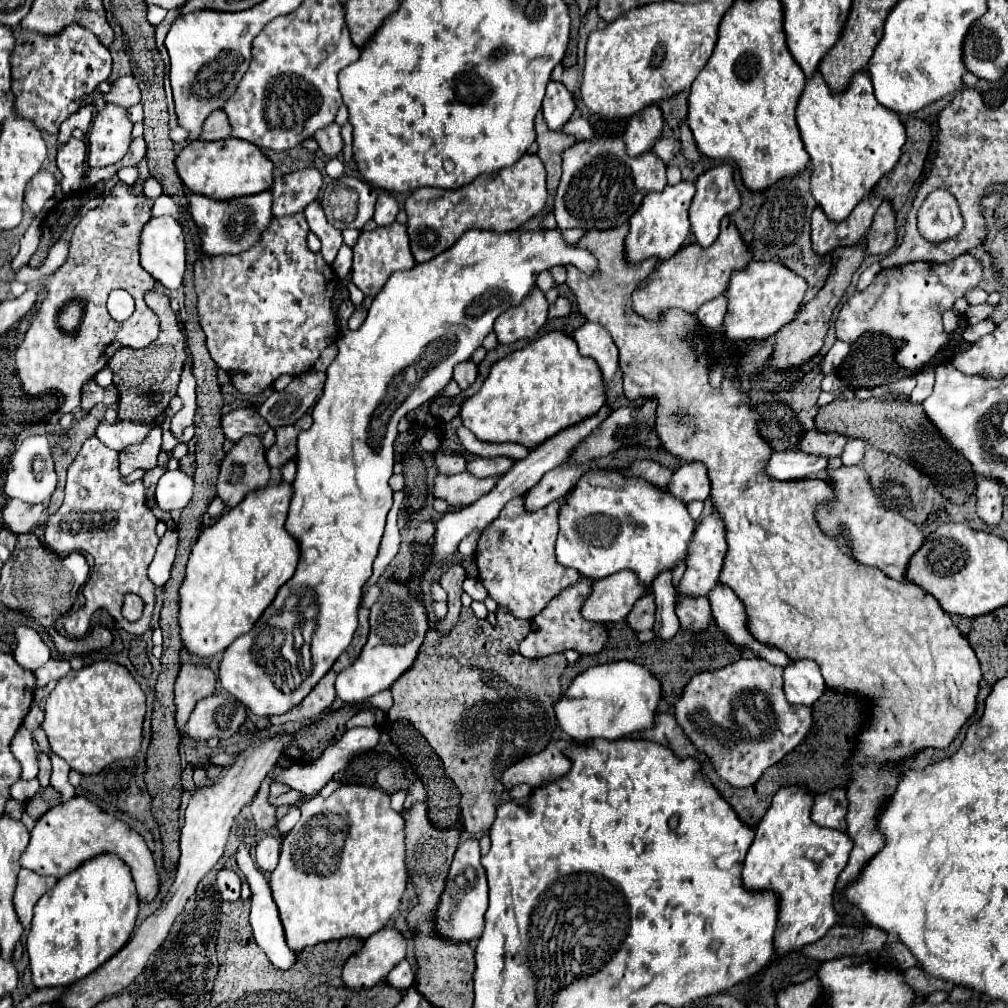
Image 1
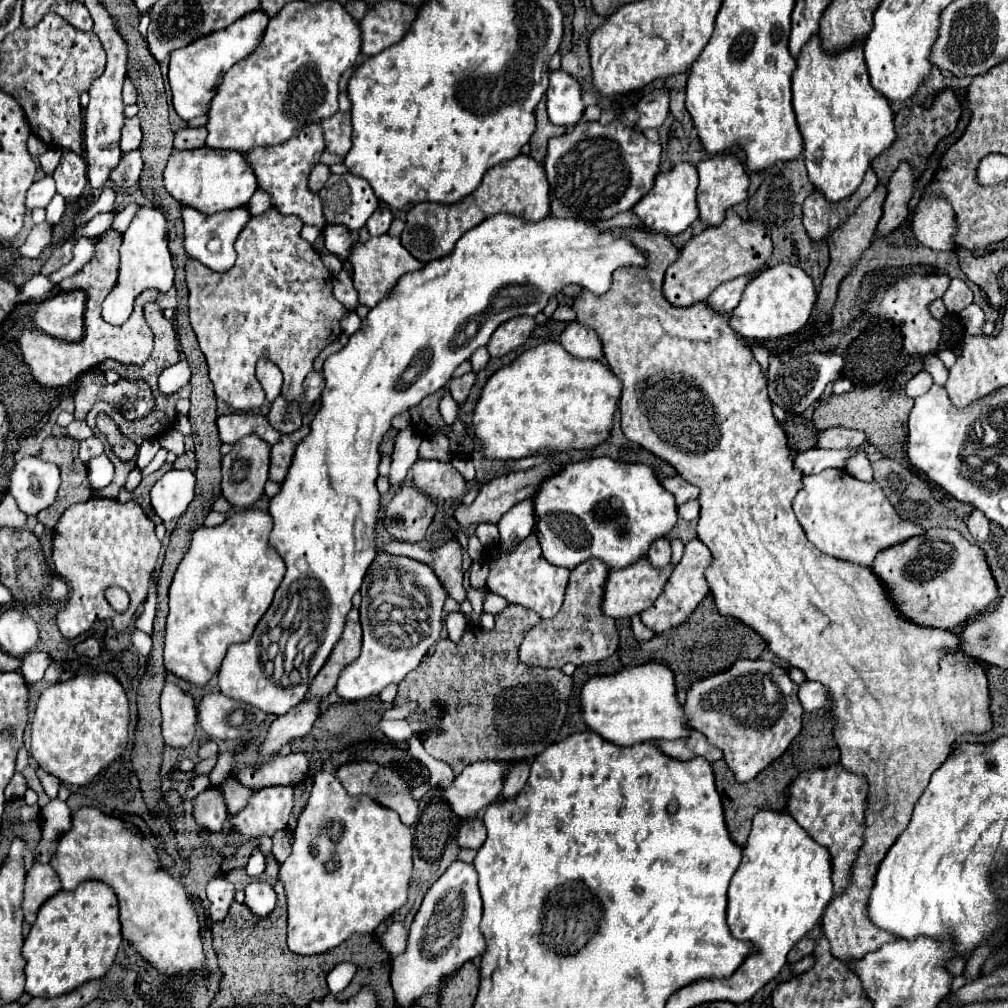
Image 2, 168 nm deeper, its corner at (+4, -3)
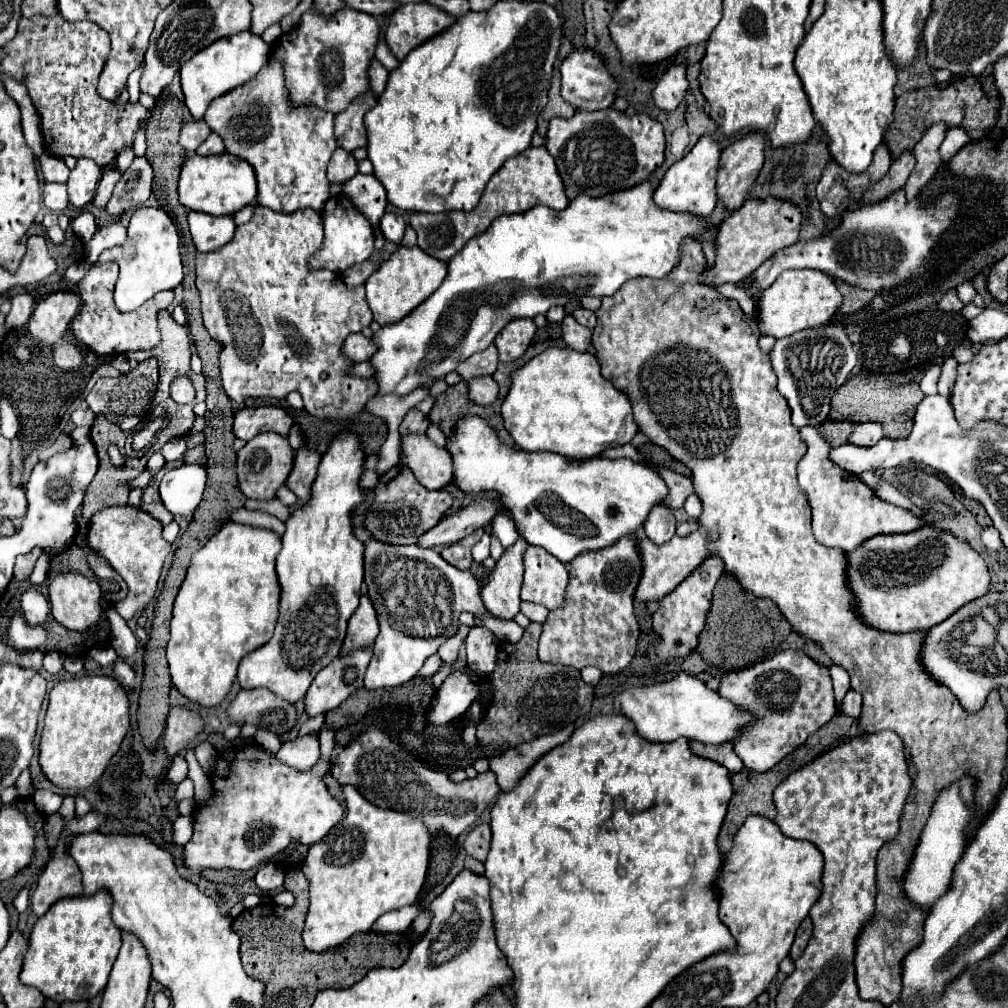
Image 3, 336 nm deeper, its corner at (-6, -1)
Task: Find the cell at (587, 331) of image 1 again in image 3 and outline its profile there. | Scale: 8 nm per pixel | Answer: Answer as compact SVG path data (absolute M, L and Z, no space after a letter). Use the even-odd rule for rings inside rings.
M566 315L562 319L562 339L566 341L568 347L576 351L590 351L592 347L592 331L586 329L584 325L576 323L572 315Z

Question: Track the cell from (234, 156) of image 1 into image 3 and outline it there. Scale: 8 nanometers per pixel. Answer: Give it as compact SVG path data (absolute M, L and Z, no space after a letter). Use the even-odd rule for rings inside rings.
M190 153L186 155L186 161L182 165L178 193L180 203L190 211L200 211L208 215L234 215L244 205L250 205L256 199L256 175L246 161L236 159L228 153L210 157Z

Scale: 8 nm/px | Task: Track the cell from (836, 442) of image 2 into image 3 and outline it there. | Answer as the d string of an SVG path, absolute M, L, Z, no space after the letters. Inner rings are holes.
M856 423L852 437L850 437L850 443L858 445L858 447L872 447L880 439L884 439L882 425L878 425L878 423Z

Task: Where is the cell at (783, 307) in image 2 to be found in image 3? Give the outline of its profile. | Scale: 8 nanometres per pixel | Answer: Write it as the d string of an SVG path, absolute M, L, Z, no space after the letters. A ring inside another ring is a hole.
M814 269L784 271L772 283L772 287L768 287L758 299L758 327L762 333L772 335L776 339L788 337L796 331L828 323L840 305L842 305L842 293L838 291L830 275Z

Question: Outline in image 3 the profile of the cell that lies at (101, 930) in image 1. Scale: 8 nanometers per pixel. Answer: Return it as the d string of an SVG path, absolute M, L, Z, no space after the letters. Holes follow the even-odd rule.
M98 891L92 897L82 895L56 901L32 927L20 981L58 1003L88 1001L98 995L106 987L122 945L120 929L110 917L110 905L112 899L106 891Z

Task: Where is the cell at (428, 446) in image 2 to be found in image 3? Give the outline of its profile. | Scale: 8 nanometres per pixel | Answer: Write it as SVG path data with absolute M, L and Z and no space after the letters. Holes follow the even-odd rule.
M434 423L428 425L428 429L426 429L426 437L428 437L430 441L434 441L438 447L444 447L444 445L446 445L446 435L444 435L444 433L440 431L440 427L434 425Z

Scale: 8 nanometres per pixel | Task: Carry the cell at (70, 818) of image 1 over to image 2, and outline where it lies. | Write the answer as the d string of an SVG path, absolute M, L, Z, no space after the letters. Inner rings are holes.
M94 807L72 811L70 829L56 839L56 853L50 865L62 881L62 889L76 889L88 879L110 885L120 901L122 937L160 973L192 975L204 965L198 935L200 923L194 907L188 903L184 885L160 867L156 849L132 823L110 817Z

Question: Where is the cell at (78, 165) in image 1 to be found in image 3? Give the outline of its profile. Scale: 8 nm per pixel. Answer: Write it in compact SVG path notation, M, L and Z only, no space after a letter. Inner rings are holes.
M78 159L76 167L70 171L70 177L66 183L70 203L76 209L86 207L94 199L100 177L102 177L102 167L98 167L92 159Z

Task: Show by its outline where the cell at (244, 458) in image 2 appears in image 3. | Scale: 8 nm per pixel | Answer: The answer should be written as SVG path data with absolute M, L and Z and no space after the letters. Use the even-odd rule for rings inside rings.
M260 433L248 441L238 451L238 483L240 491L250 499L274 499L276 491L286 483L288 473L292 471L294 449L288 445L288 439L276 433Z

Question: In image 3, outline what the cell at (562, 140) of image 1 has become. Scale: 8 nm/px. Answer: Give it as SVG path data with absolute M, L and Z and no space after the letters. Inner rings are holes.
M558 67L554 69L554 77L552 77L552 85L548 89L548 103L542 109L540 117L538 117L538 133L546 135L548 131L548 121L552 117L572 117L576 109L572 109L572 105L568 105L562 97L560 97L560 71Z

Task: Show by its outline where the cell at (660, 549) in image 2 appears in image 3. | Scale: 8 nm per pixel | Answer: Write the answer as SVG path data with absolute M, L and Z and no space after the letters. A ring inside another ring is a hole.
M658 505L656 509L652 509L652 513L648 513L648 521L644 521L644 531L648 539L654 541L656 545L670 541L676 531L676 521L672 511L666 505Z

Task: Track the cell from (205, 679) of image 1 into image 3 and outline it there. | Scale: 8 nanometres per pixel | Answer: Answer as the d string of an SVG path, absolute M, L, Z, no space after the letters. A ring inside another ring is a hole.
M184 707L170 709L168 725L166 725L164 737L162 737L166 755L174 757L180 751L192 747L198 741L198 733L202 731L202 727L204 727L204 721L194 711L188 711Z

